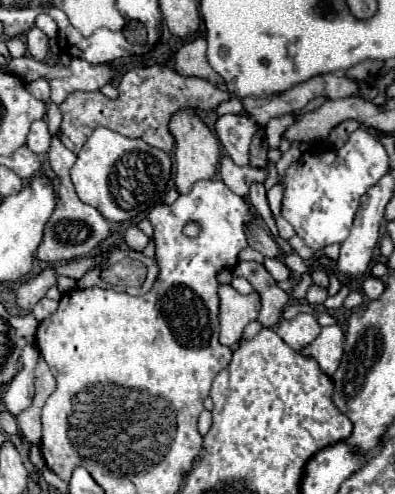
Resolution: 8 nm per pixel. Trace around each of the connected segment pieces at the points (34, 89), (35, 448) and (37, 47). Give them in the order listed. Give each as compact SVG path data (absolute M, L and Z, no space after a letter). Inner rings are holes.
M39 78L39 80L33 80L33 82L29 82L27 84L27 90L35 96L35 98L39 98L39 100L49 100L49 92L51 92L51 88L49 88L49 80L47 78Z
M41 442L37 444L31 444L31 450L29 450L29 460L31 464L37 468L37 470L45 470L45 458L43 458L43 452L41 452Z
M33 26L33 28L29 30L29 34L27 34L27 50L29 50L29 54L31 54L33 58L37 58L37 60L45 60L47 50L49 50L47 40L49 40L49 38L47 38L37 26Z

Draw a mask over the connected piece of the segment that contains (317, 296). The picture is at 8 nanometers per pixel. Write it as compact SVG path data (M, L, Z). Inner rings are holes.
M311 284L307 290L307 302L309 304L323 304L327 300L327 296L329 296L327 288L317 286L317 284Z

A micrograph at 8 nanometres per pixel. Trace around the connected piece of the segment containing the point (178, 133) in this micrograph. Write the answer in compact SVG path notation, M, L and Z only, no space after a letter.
M183 108L177 110L169 122L169 132L175 138L175 184L179 194L187 194L197 180L213 178L219 162L219 142L217 136L209 130L209 126L199 118L195 108Z

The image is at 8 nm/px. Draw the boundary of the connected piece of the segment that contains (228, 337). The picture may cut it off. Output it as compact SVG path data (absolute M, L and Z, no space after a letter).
M231 284L219 286L219 320L221 320L221 336L219 342L225 346L235 346L241 336L243 328L257 318L261 310L261 296L251 292L247 296L239 294Z

